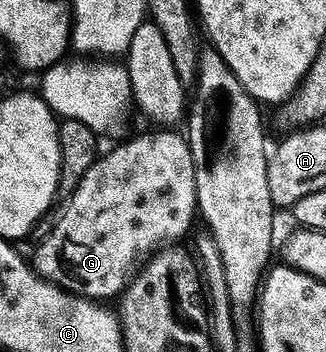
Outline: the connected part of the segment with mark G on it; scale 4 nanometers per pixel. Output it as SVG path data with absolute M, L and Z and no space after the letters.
M165 128L162 134L145 134L142 138L137 138L134 142L130 140L122 141L109 155L98 157L96 164L89 169L87 176L83 176L83 180L78 184L77 190L68 199L69 207L61 214L61 219L53 226L53 231L46 236L41 242L41 247L37 250L37 255L31 258L32 265L38 274L45 279L46 282L53 282L56 286L60 286L62 290L70 292L76 291L83 298L91 298L94 300L109 300L105 298L113 298L116 294L124 295L126 293L125 285L129 282L129 277L138 273L139 267L146 260L158 253L160 248L167 242L173 241L175 238L181 238L193 226L193 216L198 209L197 204L197 172L194 165L192 148L187 141L186 135L172 134L172 129Z

